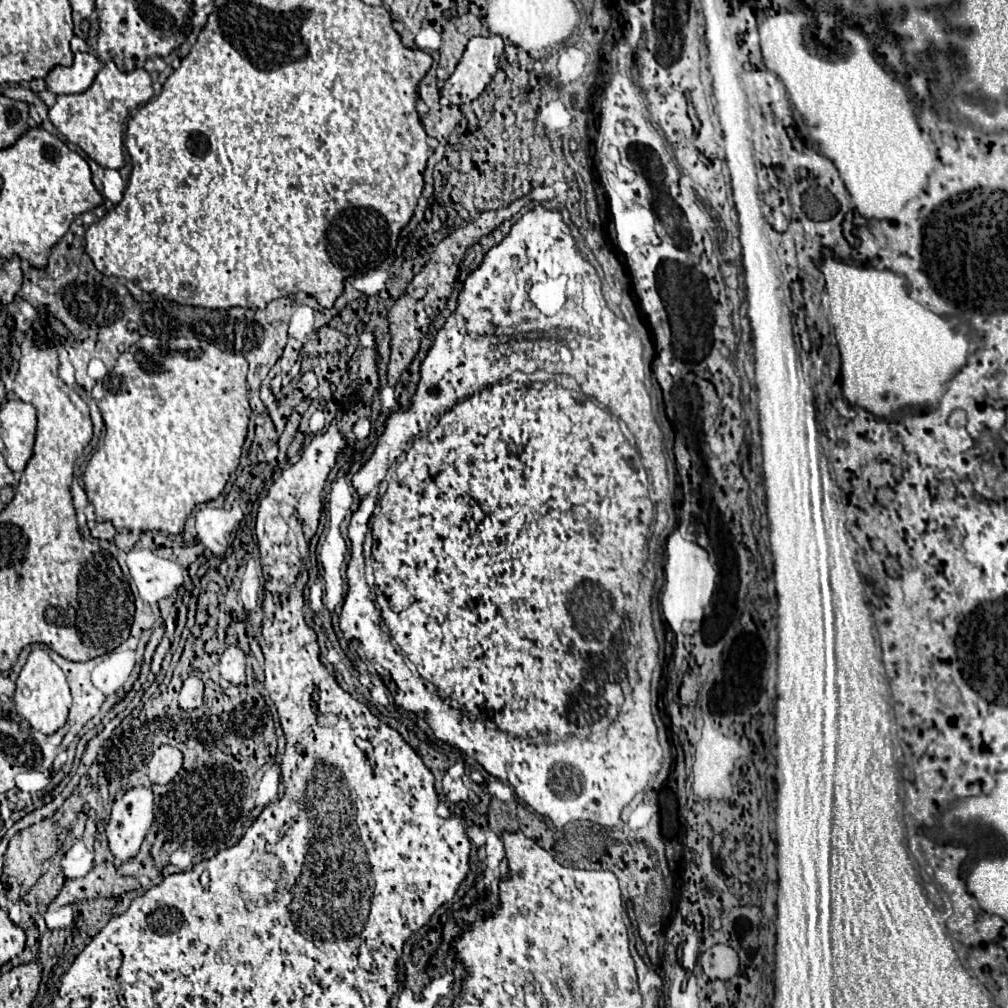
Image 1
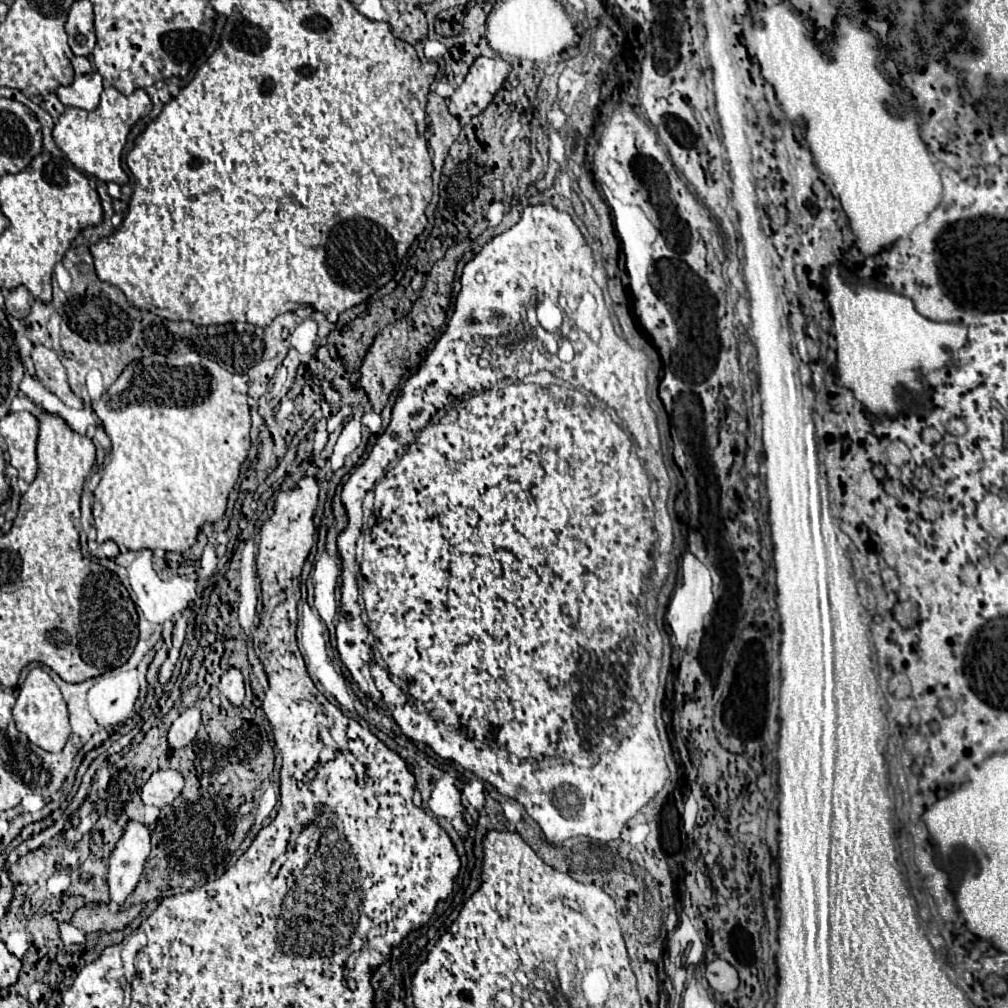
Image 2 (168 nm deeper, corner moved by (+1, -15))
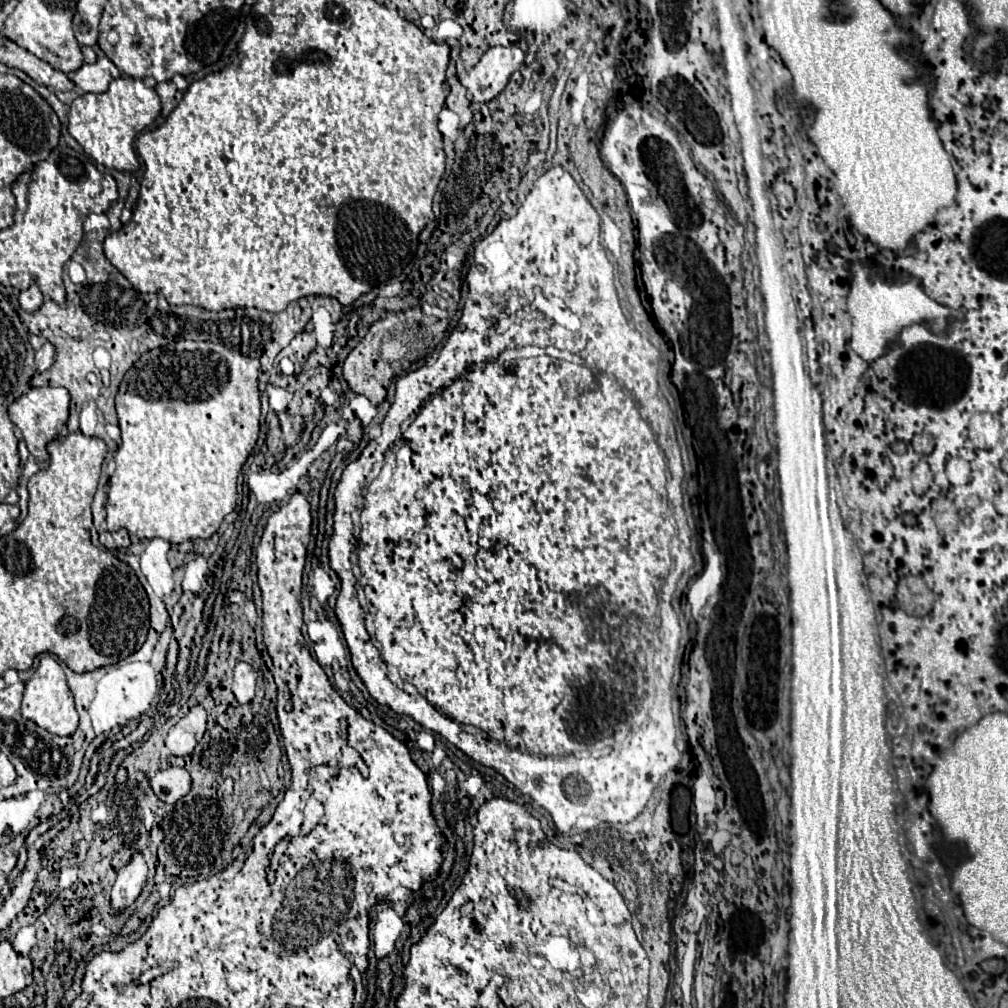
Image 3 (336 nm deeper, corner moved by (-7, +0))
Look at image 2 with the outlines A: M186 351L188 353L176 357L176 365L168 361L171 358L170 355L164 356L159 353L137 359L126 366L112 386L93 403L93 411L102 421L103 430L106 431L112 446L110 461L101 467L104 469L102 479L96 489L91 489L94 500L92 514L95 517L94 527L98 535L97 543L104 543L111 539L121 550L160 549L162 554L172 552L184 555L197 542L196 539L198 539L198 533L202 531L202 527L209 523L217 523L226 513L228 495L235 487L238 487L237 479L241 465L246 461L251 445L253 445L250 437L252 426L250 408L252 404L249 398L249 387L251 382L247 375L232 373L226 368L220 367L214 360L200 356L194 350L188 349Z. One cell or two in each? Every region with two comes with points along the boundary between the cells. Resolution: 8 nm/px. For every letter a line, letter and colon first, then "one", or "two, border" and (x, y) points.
A: one

